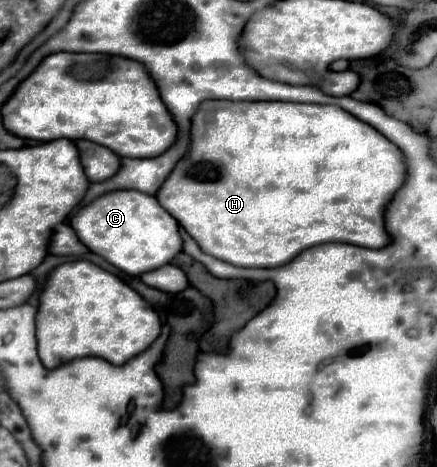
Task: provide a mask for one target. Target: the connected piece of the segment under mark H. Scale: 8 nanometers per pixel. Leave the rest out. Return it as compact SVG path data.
M209 101L201 103L197 107L197 113L191 119L191 143L189 143L189 155L185 153L173 171L169 173L169 179L161 185L161 191L155 193L157 201L161 207L165 207L177 221L179 225L195 239L195 243L201 247L203 253L213 255L221 261L227 261L237 267L279 267L287 261L291 261L295 255L299 255L303 249L319 245L319 243L329 243L329 241L341 241L341 243L351 243L359 247L369 247L369 249L381 249L389 243L389 235L385 231L383 223L383 213L385 205L393 197L393 193L403 185L405 179L405 157L403 153L389 141L385 139L379 131L373 131L367 123L355 119L341 107L333 105L311 105L311 103L285 103L285 101Z

